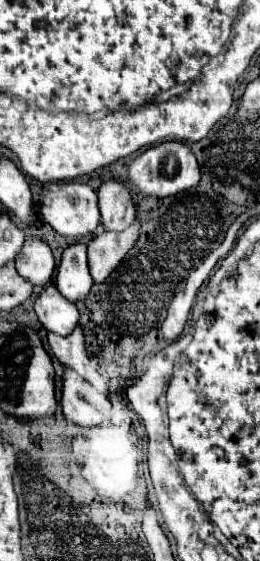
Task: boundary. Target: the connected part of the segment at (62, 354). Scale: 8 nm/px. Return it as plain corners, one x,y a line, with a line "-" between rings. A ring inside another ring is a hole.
77,325
73,329
71,335
67,337
61,337
57,333
49,333
47,335
49,339
49,345
55,353
55,357
69,369
77,371
81,377
85,377
87,381
91,383
97,383
97,379
93,377
93,367
89,363
89,357
87,357
87,349
85,349
85,337
83,337
83,331
81,327

